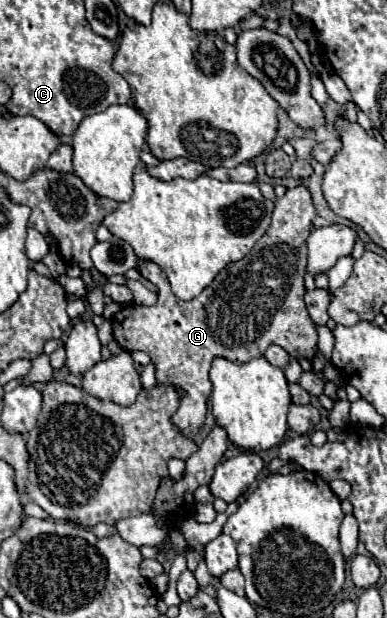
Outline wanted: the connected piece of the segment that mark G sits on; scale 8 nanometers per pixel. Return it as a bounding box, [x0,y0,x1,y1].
[113,185,317,437]

